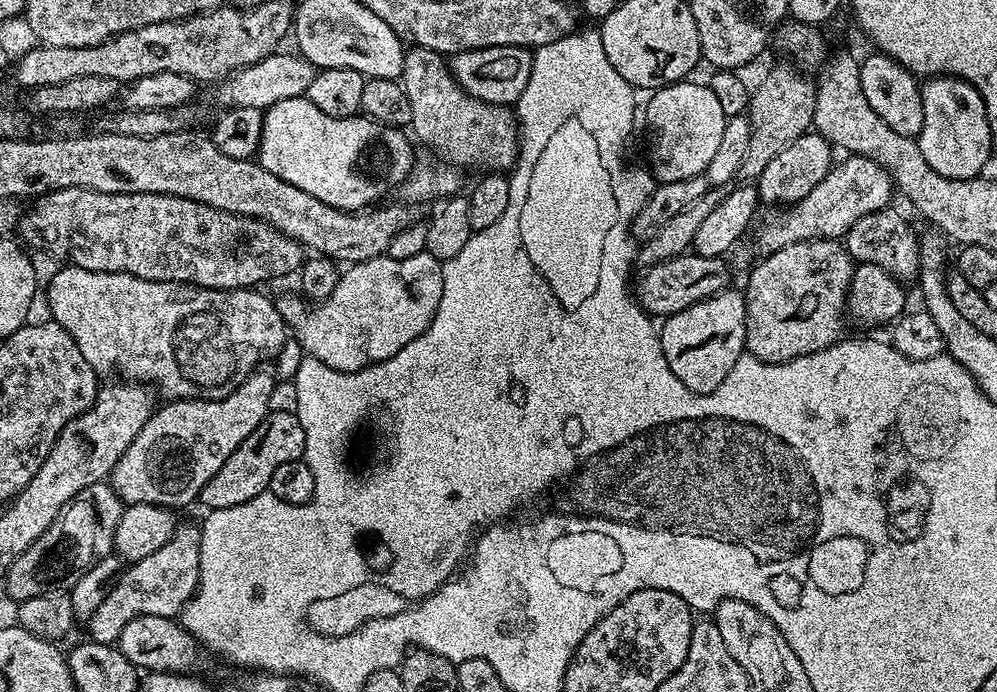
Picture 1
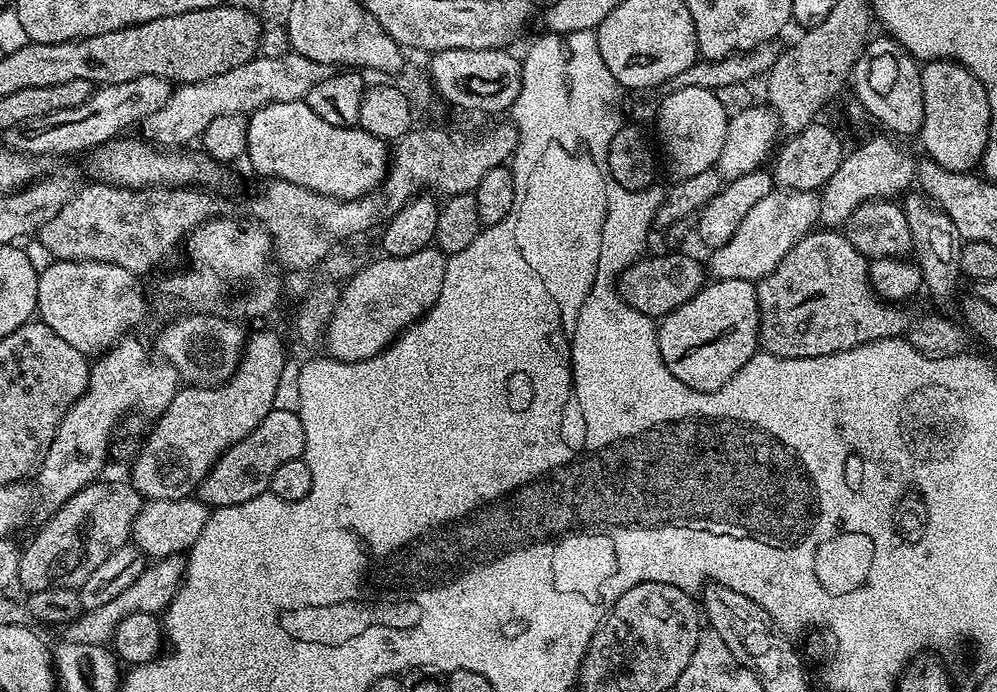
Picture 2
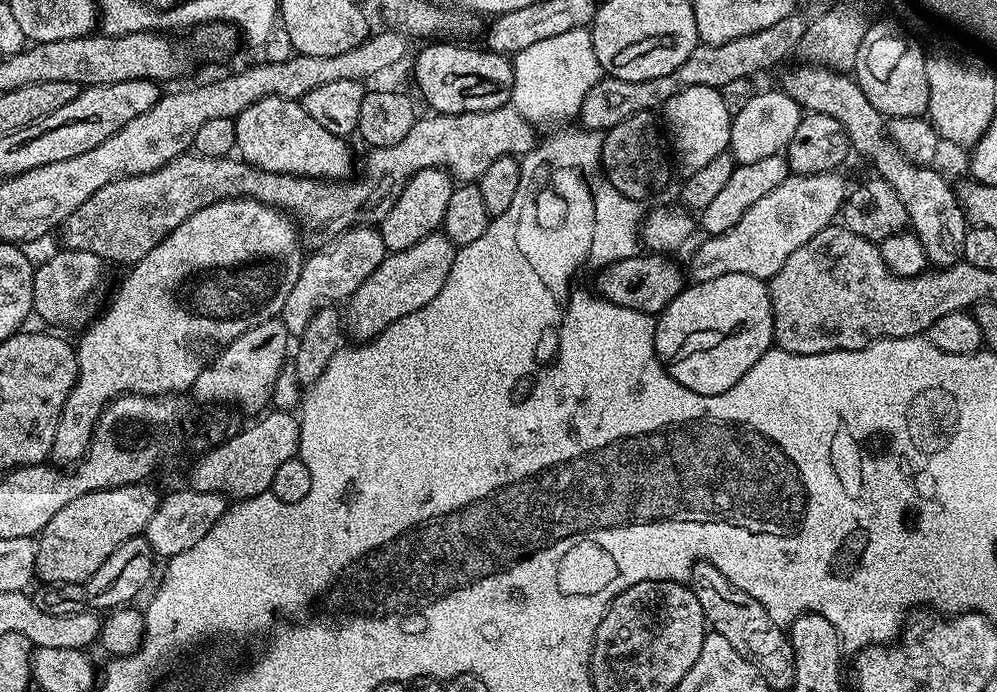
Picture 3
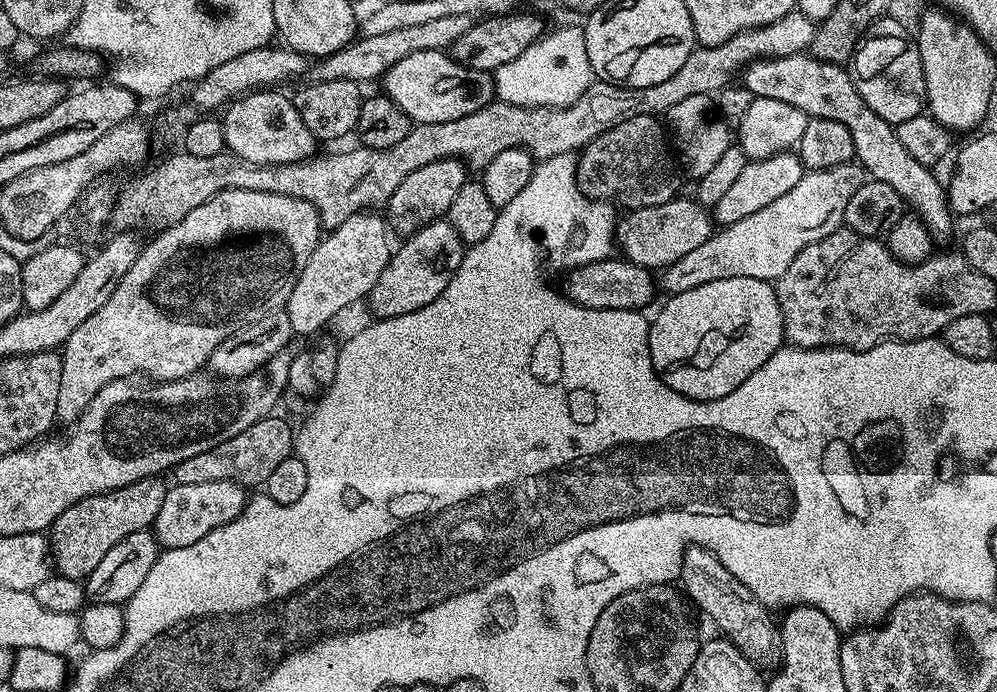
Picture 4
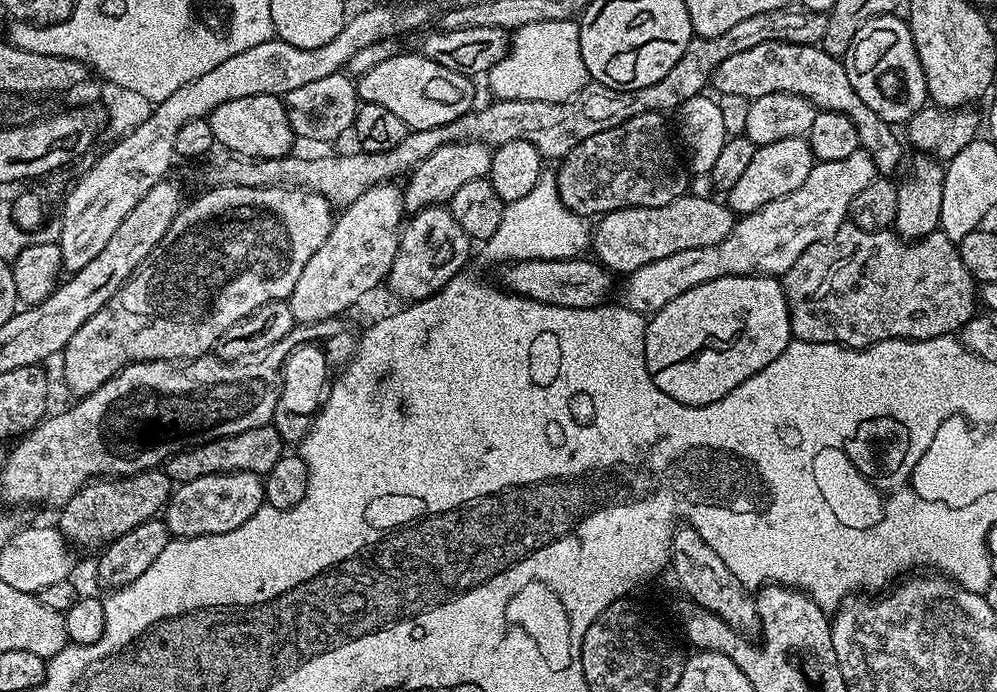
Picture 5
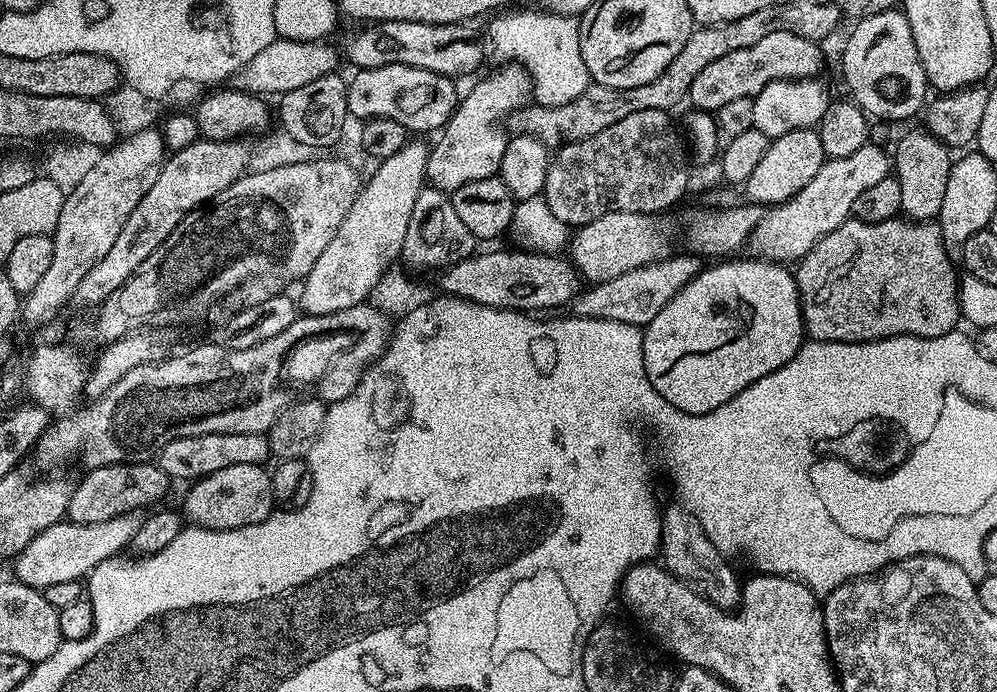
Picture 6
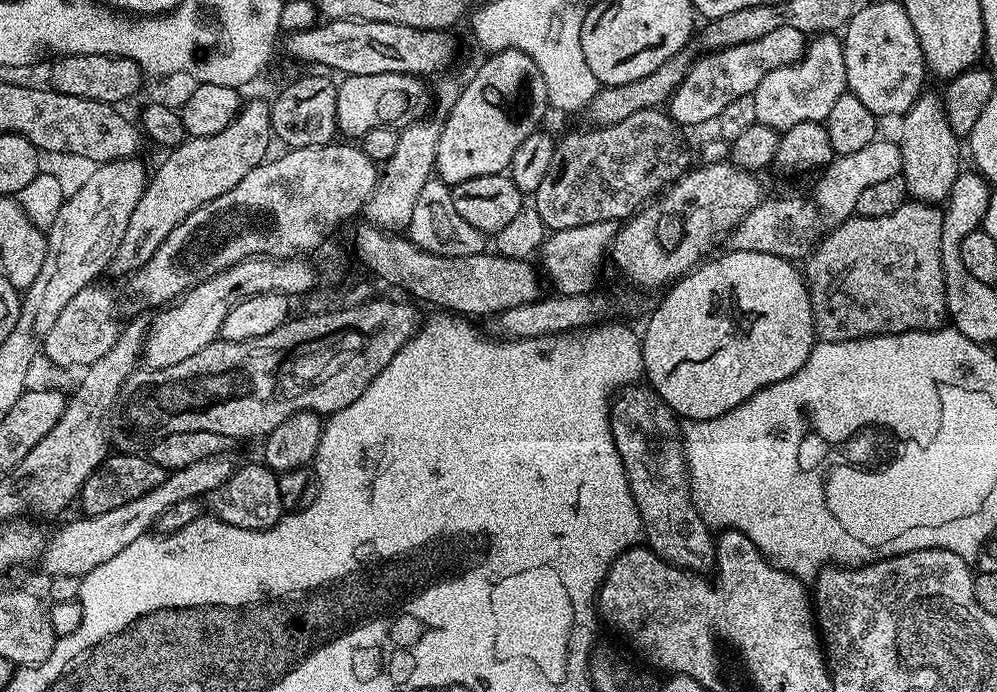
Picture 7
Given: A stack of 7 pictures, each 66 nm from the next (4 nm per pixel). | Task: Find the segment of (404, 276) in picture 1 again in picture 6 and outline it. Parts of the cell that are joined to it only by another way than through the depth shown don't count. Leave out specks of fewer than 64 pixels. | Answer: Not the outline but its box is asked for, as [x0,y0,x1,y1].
[400,186,478,273]

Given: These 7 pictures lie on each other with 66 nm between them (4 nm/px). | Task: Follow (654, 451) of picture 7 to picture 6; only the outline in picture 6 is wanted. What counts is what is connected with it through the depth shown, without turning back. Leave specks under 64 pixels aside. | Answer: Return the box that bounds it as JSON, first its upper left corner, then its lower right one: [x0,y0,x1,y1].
[659,506,742,609]

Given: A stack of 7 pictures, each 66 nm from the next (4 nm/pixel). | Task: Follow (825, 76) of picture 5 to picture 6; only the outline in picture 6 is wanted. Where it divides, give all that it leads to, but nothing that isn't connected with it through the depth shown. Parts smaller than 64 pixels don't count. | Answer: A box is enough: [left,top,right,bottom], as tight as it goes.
[687,30,824,114]

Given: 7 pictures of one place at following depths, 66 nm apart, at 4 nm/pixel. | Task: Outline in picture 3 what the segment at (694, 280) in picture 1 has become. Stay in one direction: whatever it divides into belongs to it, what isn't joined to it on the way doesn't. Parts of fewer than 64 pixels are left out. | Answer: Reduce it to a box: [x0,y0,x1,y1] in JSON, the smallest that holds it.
[595,254,686,317]

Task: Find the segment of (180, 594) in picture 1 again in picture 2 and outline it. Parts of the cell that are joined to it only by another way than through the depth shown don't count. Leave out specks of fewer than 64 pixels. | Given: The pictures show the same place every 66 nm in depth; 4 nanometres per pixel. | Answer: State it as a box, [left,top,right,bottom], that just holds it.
[63,554,185,646]

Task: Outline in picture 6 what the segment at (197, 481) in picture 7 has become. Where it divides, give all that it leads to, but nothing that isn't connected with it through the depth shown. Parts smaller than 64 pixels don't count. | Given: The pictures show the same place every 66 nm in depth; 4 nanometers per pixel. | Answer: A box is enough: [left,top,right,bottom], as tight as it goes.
[14,512,144,590]

